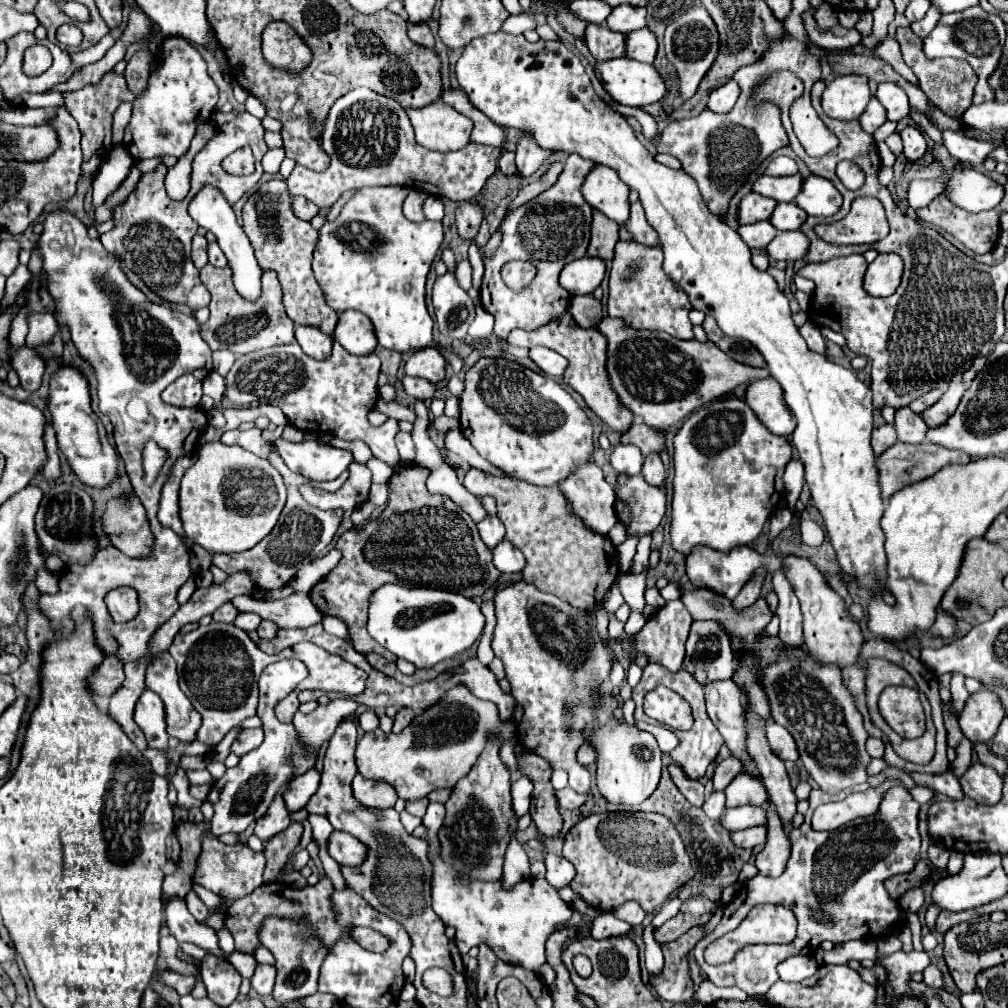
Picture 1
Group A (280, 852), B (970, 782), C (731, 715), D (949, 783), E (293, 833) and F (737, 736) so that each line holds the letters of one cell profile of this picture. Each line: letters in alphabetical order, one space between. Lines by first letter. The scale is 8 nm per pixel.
A E
B
C F
D

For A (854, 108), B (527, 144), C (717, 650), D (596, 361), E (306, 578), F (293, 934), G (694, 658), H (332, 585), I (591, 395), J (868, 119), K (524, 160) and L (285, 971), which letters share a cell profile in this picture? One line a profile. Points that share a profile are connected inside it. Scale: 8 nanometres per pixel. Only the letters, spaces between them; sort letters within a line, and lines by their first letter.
A
B K
C G
D I
E
F L
H
J

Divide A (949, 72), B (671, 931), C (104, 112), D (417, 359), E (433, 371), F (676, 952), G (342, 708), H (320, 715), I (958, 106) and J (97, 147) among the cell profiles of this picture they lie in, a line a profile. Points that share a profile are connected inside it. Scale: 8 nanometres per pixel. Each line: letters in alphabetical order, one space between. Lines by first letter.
A I
B
C J
D E
F
G H

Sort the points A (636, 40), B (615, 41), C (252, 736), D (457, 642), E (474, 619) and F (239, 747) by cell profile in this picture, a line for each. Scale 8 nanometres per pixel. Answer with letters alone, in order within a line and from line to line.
A
B
C F
D E

